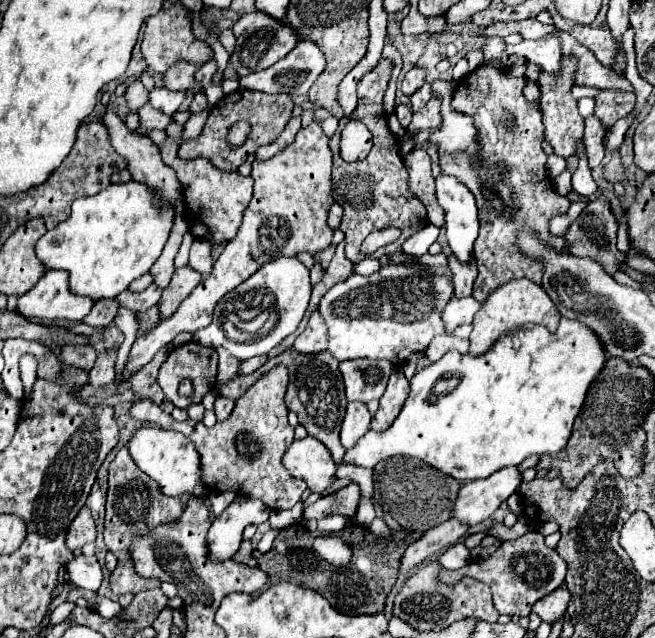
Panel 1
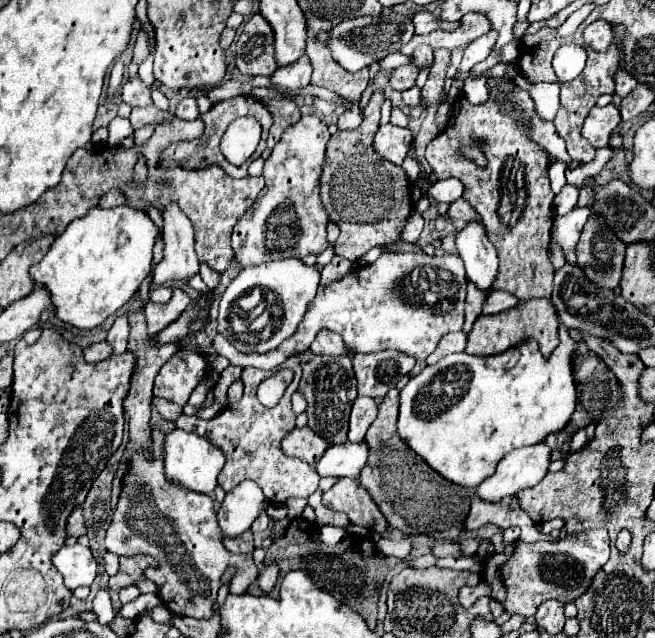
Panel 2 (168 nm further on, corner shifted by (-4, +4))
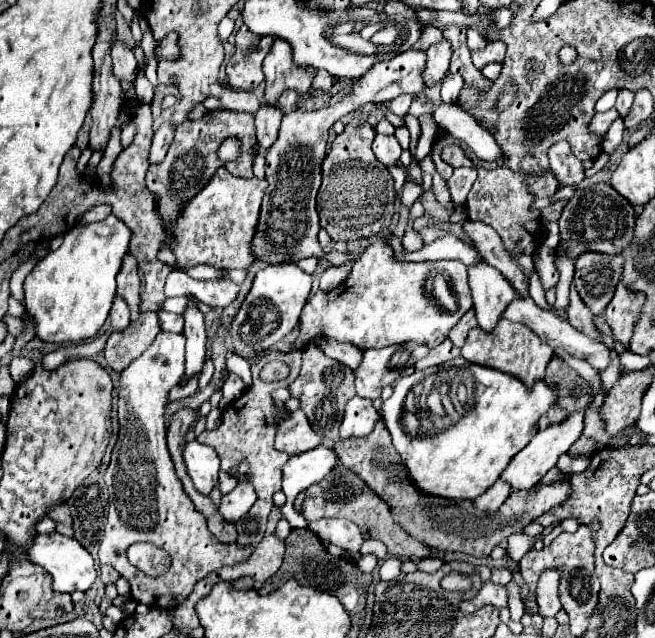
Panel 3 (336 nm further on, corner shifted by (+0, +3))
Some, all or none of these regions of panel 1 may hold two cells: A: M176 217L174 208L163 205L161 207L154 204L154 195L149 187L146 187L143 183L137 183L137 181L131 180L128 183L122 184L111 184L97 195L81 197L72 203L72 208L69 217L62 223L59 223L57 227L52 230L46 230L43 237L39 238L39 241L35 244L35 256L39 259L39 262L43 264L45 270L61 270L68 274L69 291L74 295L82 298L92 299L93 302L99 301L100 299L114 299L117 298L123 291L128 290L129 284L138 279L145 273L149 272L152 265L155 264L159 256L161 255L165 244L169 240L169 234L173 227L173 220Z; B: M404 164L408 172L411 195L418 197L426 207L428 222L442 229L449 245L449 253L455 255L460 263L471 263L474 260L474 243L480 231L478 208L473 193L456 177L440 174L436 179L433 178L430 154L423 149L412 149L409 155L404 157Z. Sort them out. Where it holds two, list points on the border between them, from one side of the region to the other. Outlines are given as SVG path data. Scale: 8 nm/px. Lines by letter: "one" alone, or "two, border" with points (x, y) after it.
A: one
B: two, border (436, 179), (436, 201), (444, 212), (442, 230)

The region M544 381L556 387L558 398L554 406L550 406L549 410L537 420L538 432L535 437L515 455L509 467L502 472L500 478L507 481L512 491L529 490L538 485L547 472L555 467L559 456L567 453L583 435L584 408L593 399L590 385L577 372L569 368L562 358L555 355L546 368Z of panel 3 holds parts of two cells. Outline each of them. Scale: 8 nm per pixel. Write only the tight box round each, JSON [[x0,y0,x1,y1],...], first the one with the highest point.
[[537,355,592,430],[500,411,584,491]]

